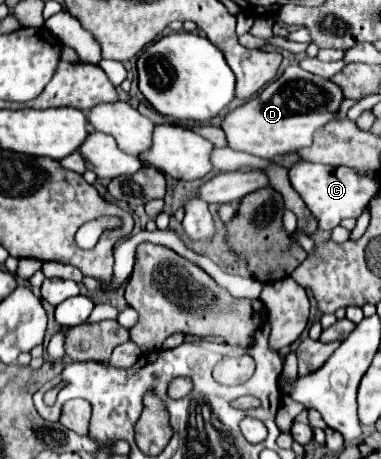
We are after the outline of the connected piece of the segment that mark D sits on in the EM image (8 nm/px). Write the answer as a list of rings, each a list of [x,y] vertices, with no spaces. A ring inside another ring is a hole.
[[[290,65],[282,77],[272,81],[256,97],[234,107],[222,119],[220,127],[226,133],[230,149],[272,159],[276,155],[296,153],[302,147],[310,147],[314,131],[326,121],[336,119],[342,99],[344,95],[340,87],[330,79],[302,71],[298,65]]]

